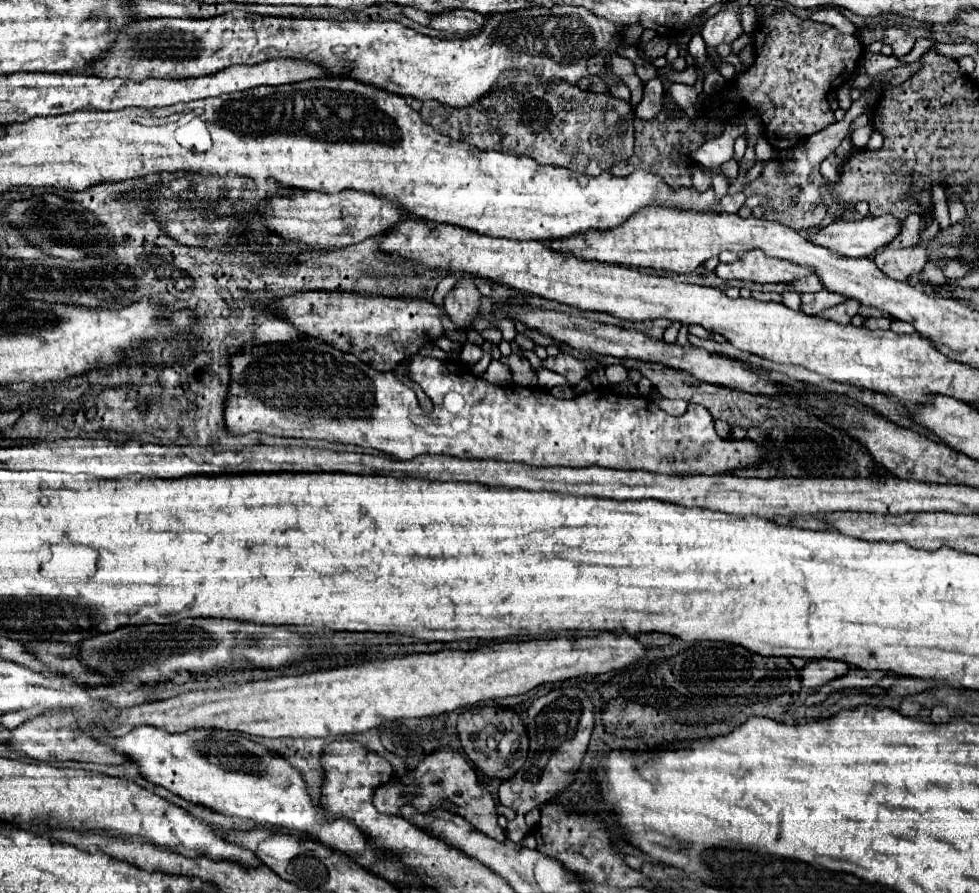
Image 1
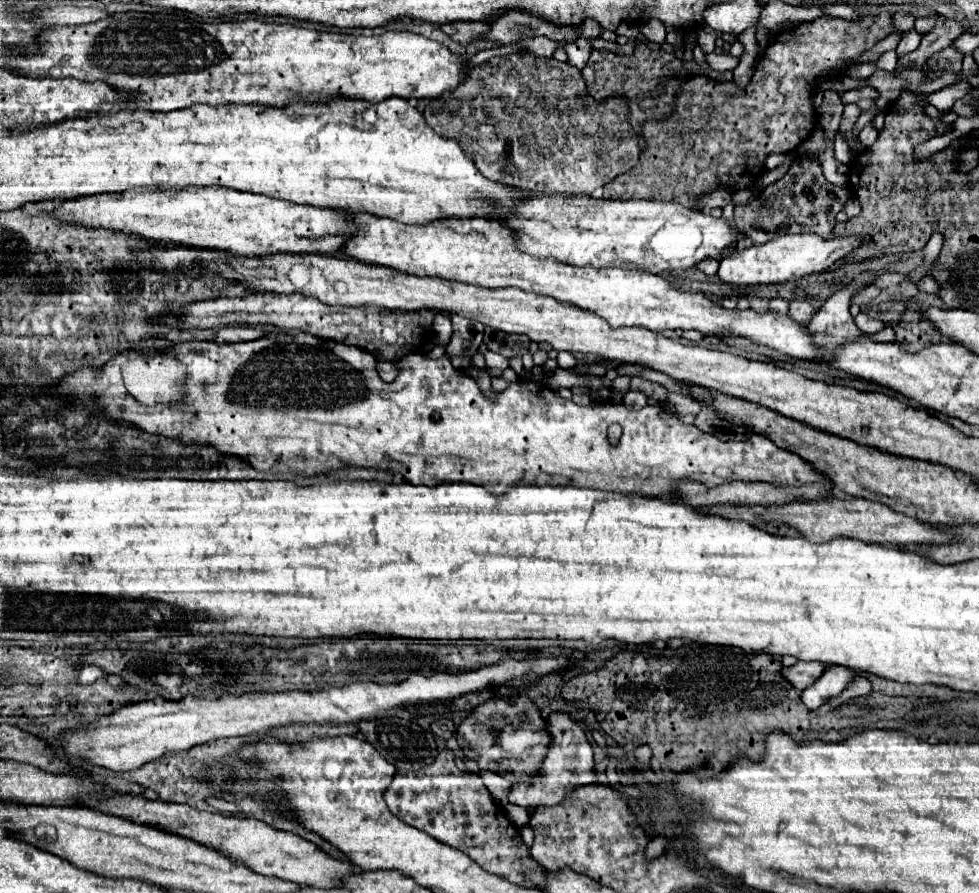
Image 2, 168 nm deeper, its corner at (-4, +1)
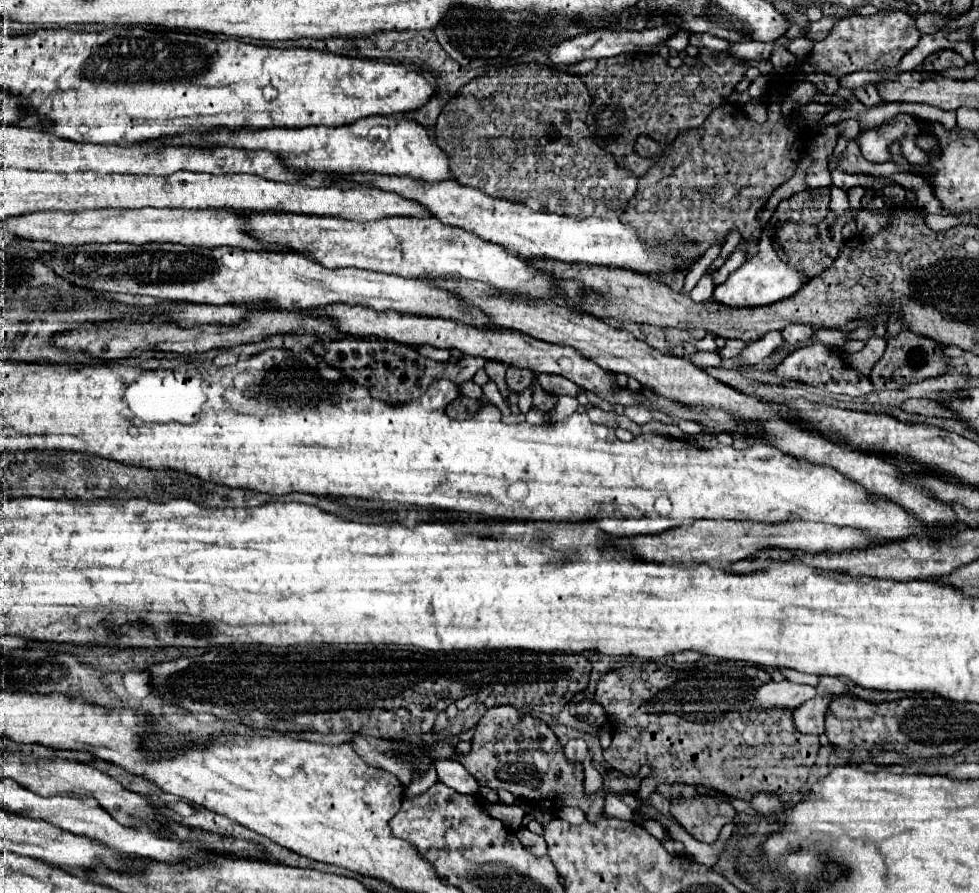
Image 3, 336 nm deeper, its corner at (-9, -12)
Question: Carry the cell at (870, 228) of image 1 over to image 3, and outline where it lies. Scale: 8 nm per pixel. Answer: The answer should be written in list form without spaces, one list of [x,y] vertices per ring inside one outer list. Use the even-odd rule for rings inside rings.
[[[765,227],[759,240],[759,253],[743,263],[737,271],[733,271],[729,275],[729,279],[715,287],[713,291],[713,299],[719,301],[721,305],[731,305],[731,307],[763,307],[763,305],[771,305],[777,303],[785,297],[791,297],[793,293],[797,293],[801,289],[803,283],[807,283],[807,279],[791,265],[785,265],[777,253],[775,253],[770,237]]]

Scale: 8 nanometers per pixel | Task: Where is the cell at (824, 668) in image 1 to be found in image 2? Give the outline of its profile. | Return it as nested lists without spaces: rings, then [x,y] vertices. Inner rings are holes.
[[[796,662],[790,668],[784,668],[782,674],[794,684],[796,690],[806,690],[812,686],[826,670],[826,664],[822,662]]]

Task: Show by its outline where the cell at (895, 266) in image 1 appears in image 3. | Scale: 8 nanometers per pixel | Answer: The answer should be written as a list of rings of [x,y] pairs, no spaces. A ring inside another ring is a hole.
[[[811,343],[807,347],[801,347],[801,349],[793,351],[791,355],[787,355],[785,361],[781,365],[777,365],[775,375],[781,381],[809,383],[809,385],[815,385],[819,389],[825,389],[825,391],[831,391],[831,393],[839,393],[839,395],[849,395],[849,397],[863,397],[863,395],[873,391],[873,385],[869,383],[869,379],[861,377],[851,367],[845,367],[845,361],[839,357],[839,353],[827,349],[821,343]]]

